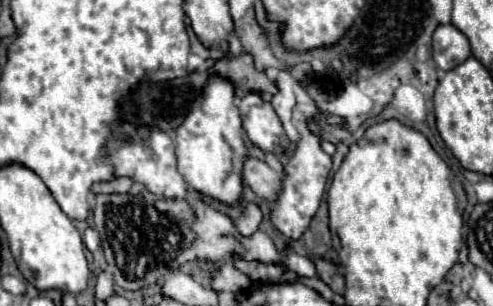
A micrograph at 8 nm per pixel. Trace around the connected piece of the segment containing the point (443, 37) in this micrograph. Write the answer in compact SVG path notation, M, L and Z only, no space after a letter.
M443 24L433 32L431 56L439 70L453 70L471 56L469 40L453 24Z

